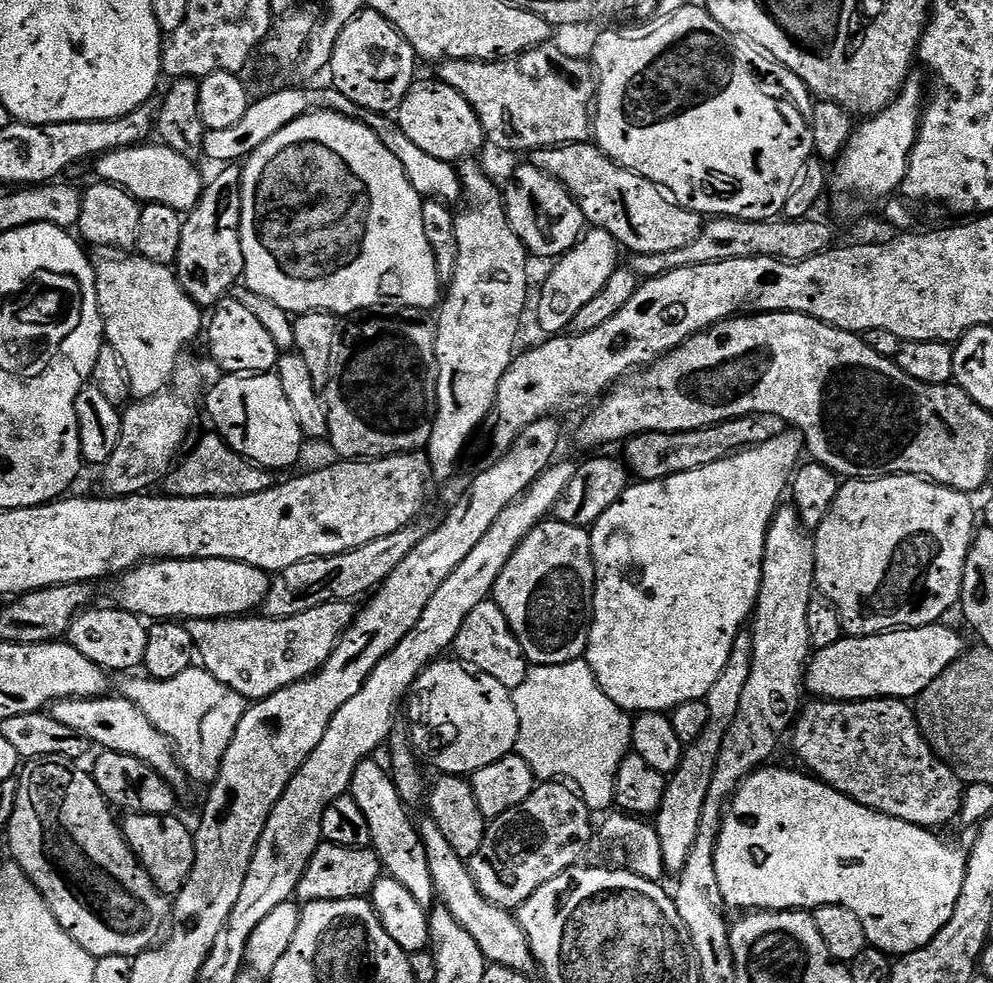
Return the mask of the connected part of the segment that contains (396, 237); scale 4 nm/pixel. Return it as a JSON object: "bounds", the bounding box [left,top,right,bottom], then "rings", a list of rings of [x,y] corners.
{"bounds":[240,112,442,318],"rings":[[[311,112],[308,116],[298,118],[298,122],[290,122],[286,130],[278,130],[278,134],[270,138],[270,142],[258,146],[258,150],[254,150],[254,154],[243,161],[240,189],[242,190],[240,241],[244,259],[242,280],[247,288],[254,290],[254,294],[270,298],[274,306],[282,306],[282,310],[289,314],[330,312],[337,318],[347,318],[353,312],[366,312],[381,306],[432,310],[441,303],[442,281],[436,269],[436,259],[430,242],[426,242],[426,230],[422,230],[424,200],[418,194],[418,190],[410,186],[410,178],[406,178],[406,170],[402,170],[398,158],[394,158],[394,154],[390,154],[390,150],[382,146],[378,134],[374,134],[374,130],[370,130],[362,122],[333,112]]]}

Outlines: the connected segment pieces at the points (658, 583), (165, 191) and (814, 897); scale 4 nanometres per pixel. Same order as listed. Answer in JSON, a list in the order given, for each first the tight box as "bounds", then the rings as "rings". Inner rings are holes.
[{"bounds":[586,430,805,714],"rings":[[[781,430],[774,438],[770,438],[768,442],[762,442],[753,448],[745,448],[742,452],[734,452],[727,456],[724,460],[718,462],[710,462],[710,466],[702,466],[698,470],[686,470],[686,474],[674,474],[665,480],[646,480],[643,482],[633,483],[622,494],[622,498],[618,498],[618,502],[614,502],[614,506],[610,506],[610,510],[606,510],[602,514],[602,518],[598,518],[598,522],[592,525],[590,535],[592,537],[592,557],[594,558],[594,566],[596,567],[596,589],[592,595],[592,606],[590,609],[590,627],[588,630],[588,650],[586,659],[590,670],[594,674],[594,678],[598,682],[598,686],[606,694],[606,698],[610,698],[610,702],[614,702],[614,706],[618,706],[623,712],[629,714],[639,714],[641,712],[662,712],[671,713],[673,708],[686,702],[694,702],[695,700],[703,700],[704,695],[710,690],[710,686],[714,686],[714,682],[718,682],[718,674],[722,674],[722,670],[726,670],[726,661],[730,658],[730,650],[734,650],[734,638],[749,623],[750,617],[756,611],[756,599],[760,593],[760,583],[762,582],[762,566],[764,565],[764,547],[766,546],[766,534],[768,527],[772,521],[772,515],[776,512],[778,505],[781,503],[780,495],[787,493],[790,488],[790,477],[795,473],[798,465],[801,463],[802,453],[805,451],[804,438],[795,430]]]},{"bounds":[95,142,205,214],"rings":[[[145,142],[135,148],[119,148],[108,152],[95,161],[96,172],[101,181],[113,184],[126,194],[130,194],[141,205],[161,204],[170,206],[175,212],[187,214],[200,201],[204,193],[205,181],[200,180],[200,172],[192,165],[189,157],[167,148],[162,142]]]},{"bounds":[714,766,968,958],"rings":[[[765,766],[746,777],[740,789],[732,797],[724,814],[724,824],[720,828],[720,837],[716,847],[714,866],[718,874],[718,886],[722,886],[722,898],[729,909],[763,910],[765,912],[786,912],[789,910],[815,910],[833,904],[846,910],[854,910],[858,914],[858,922],[862,922],[862,930],[866,930],[869,945],[887,953],[889,957],[899,958],[926,946],[950,922],[950,914],[954,914],[954,906],[962,894],[962,882],[966,878],[968,858],[965,849],[951,848],[944,840],[939,840],[935,831],[919,828],[910,822],[902,822],[898,818],[890,818],[881,812],[870,810],[848,796],[842,795],[829,784],[805,774],[803,771],[791,772],[788,768],[772,768]]]}]

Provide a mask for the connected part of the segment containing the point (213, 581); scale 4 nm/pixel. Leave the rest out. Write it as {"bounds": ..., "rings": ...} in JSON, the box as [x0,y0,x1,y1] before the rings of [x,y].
{"bounds":[115,560,269,622],"rings":[[[153,560],[119,577],[115,603],[148,622],[222,620],[255,613],[263,605],[269,573],[229,560]]]}

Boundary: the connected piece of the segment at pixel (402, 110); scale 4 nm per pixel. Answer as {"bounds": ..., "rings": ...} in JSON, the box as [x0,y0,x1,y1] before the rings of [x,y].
{"bounds":[398,78,486,162],"rings":[[[438,78],[432,80],[417,79],[412,89],[406,94],[398,110],[398,123],[401,130],[421,150],[426,150],[434,158],[449,162],[459,162],[477,155],[483,144],[486,144],[484,127],[478,122],[478,116],[466,98]]]}

